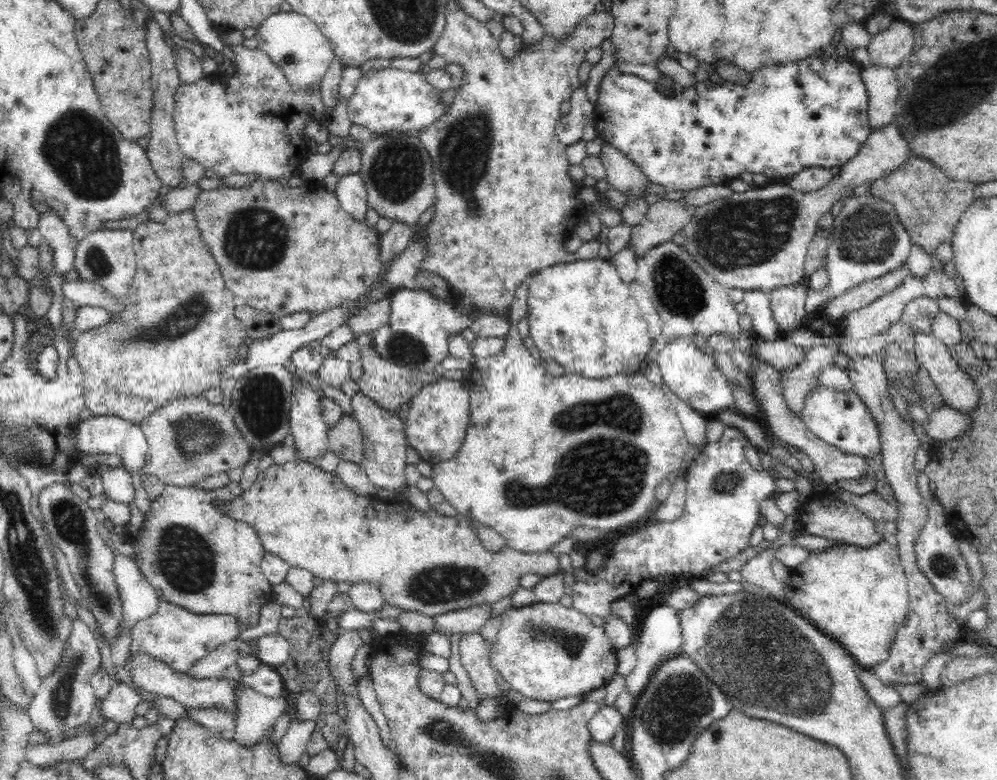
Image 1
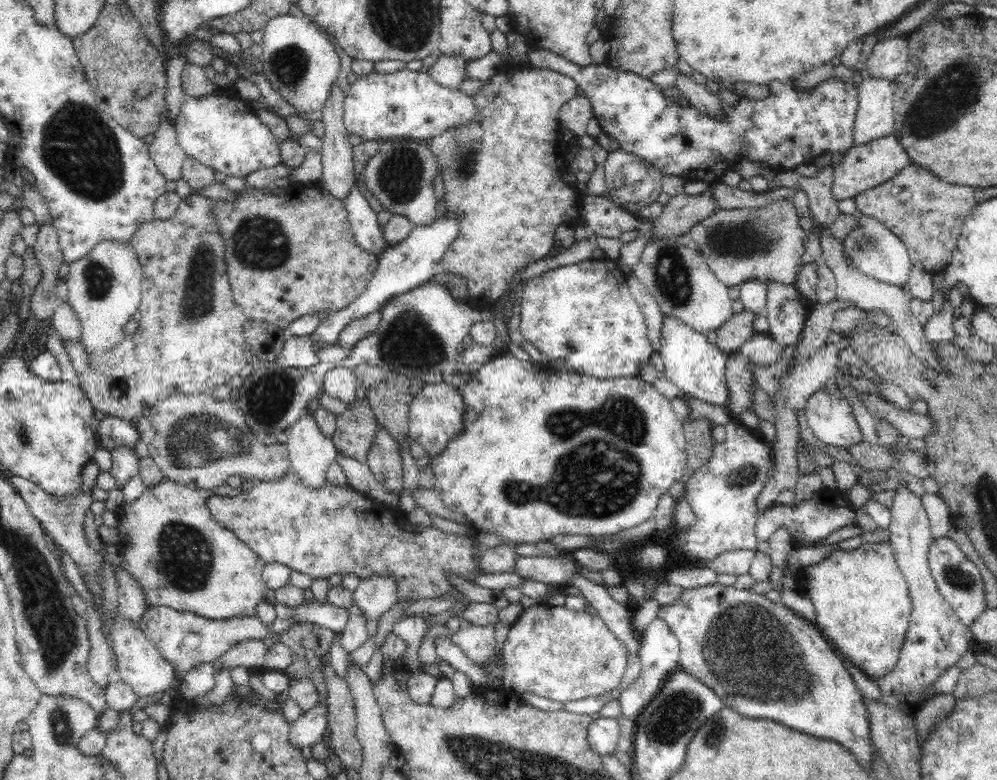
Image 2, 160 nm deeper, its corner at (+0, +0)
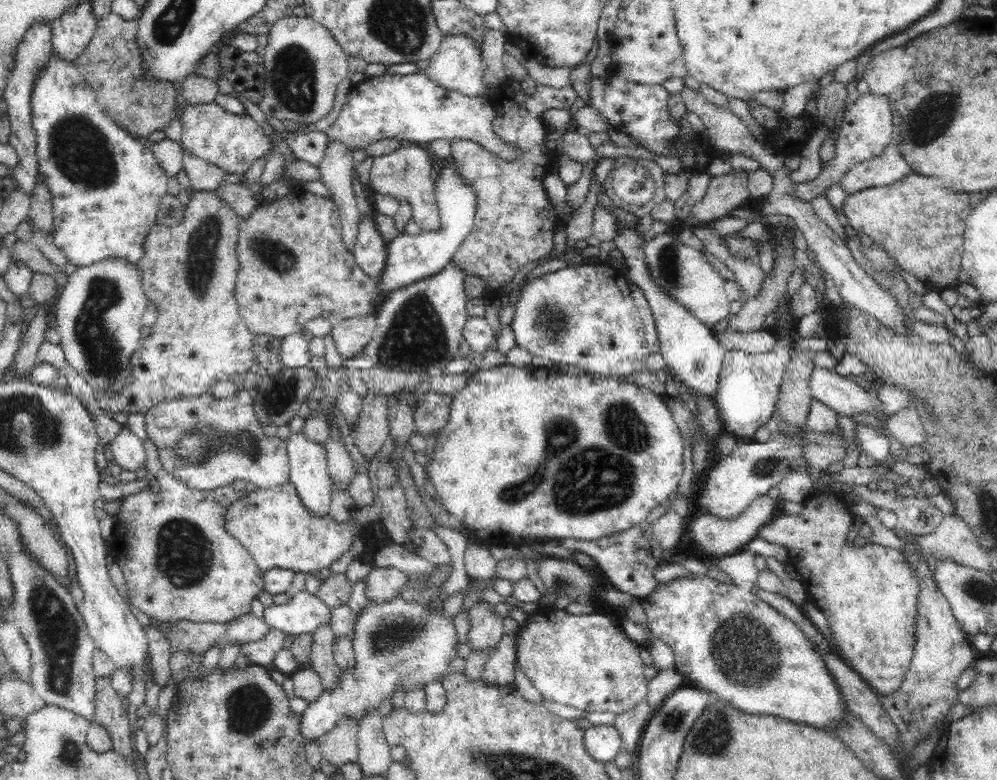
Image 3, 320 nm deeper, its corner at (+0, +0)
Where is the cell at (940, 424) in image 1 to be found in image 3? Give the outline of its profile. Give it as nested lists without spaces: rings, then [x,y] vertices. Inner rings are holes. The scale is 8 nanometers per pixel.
[[[812,368],[808,387],[812,398],[828,405],[828,408],[840,415],[852,416],[866,412],[878,417],[878,412],[882,412],[882,403],[876,399],[874,390],[864,390],[832,370]]]

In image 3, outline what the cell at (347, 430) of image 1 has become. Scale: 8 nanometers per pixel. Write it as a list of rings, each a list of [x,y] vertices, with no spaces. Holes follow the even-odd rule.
[[[367,393],[362,402],[363,409],[352,434],[360,452],[371,460],[390,436],[387,395]]]

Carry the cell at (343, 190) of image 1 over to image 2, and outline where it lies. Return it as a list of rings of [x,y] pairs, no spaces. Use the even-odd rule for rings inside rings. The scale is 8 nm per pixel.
[[[357,186],[352,187],[343,205],[356,245],[364,252],[380,257],[388,247],[383,238],[383,226]]]

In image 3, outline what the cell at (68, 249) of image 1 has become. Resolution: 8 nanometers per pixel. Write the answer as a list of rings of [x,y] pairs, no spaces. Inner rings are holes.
[[[34,24],[23,41],[19,44],[15,54],[14,66],[10,72],[8,84],[4,90],[4,101],[6,102],[7,114],[9,116],[10,130],[9,145],[16,151],[18,162],[10,170],[9,176],[16,182],[26,194],[32,194],[32,188],[36,184],[38,176],[38,159],[36,156],[37,138],[32,124],[32,92],[37,76],[47,67],[50,57],[53,55],[51,45],[51,26],[49,24]]]

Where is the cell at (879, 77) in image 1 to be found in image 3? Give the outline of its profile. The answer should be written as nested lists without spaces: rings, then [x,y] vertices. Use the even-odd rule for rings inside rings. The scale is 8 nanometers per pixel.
[[[869,91],[866,96],[860,96],[852,106],[848,107],[843,116],[843,122],[837,132],[834,156],[828,162],[822,162],[819,175],[814,180],[795,184],[798,198],[809,203],[834,185],[840,184],[843,176],[857,164],[871,161],[880,156],[891,144],[893,133],[892,109],[889,100],[884,96],[873,96]]]

